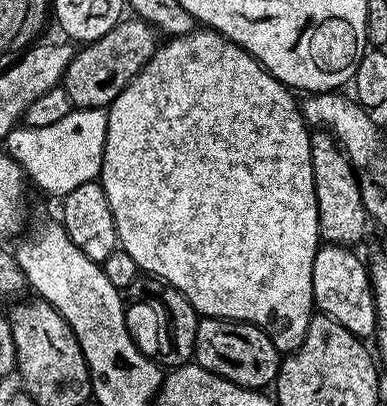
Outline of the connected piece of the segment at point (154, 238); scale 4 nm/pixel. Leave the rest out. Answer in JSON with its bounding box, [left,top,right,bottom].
[98,29,322,353]

